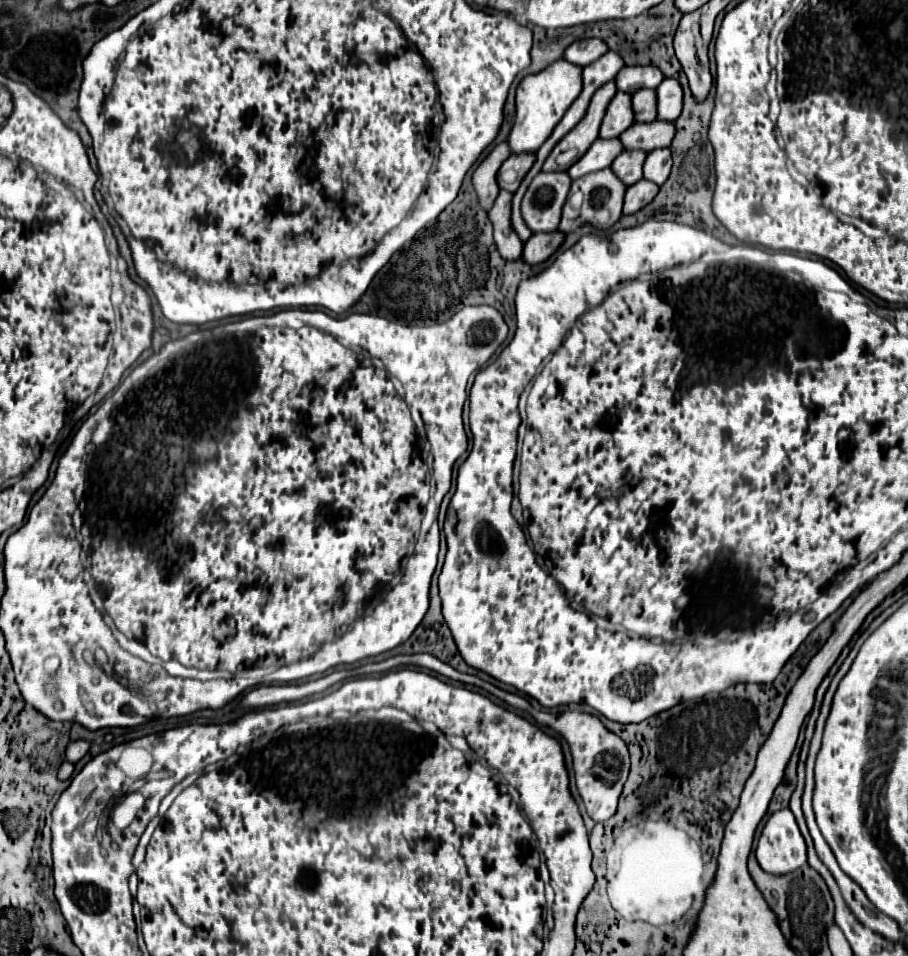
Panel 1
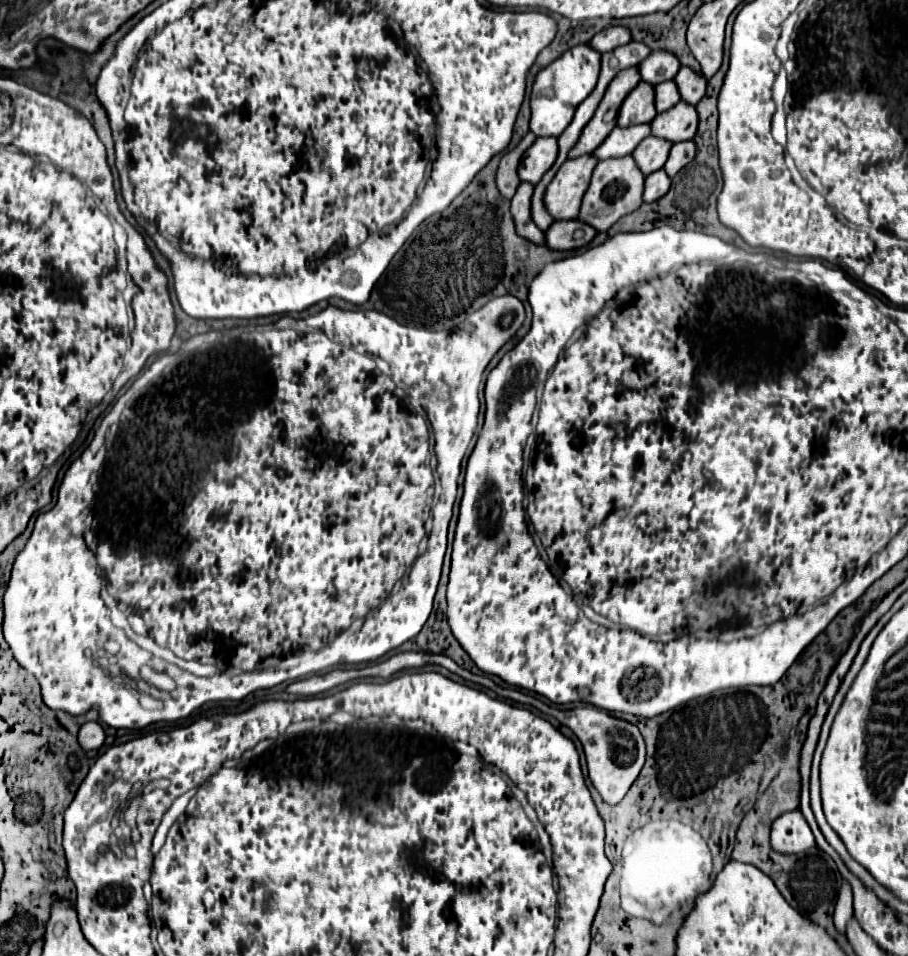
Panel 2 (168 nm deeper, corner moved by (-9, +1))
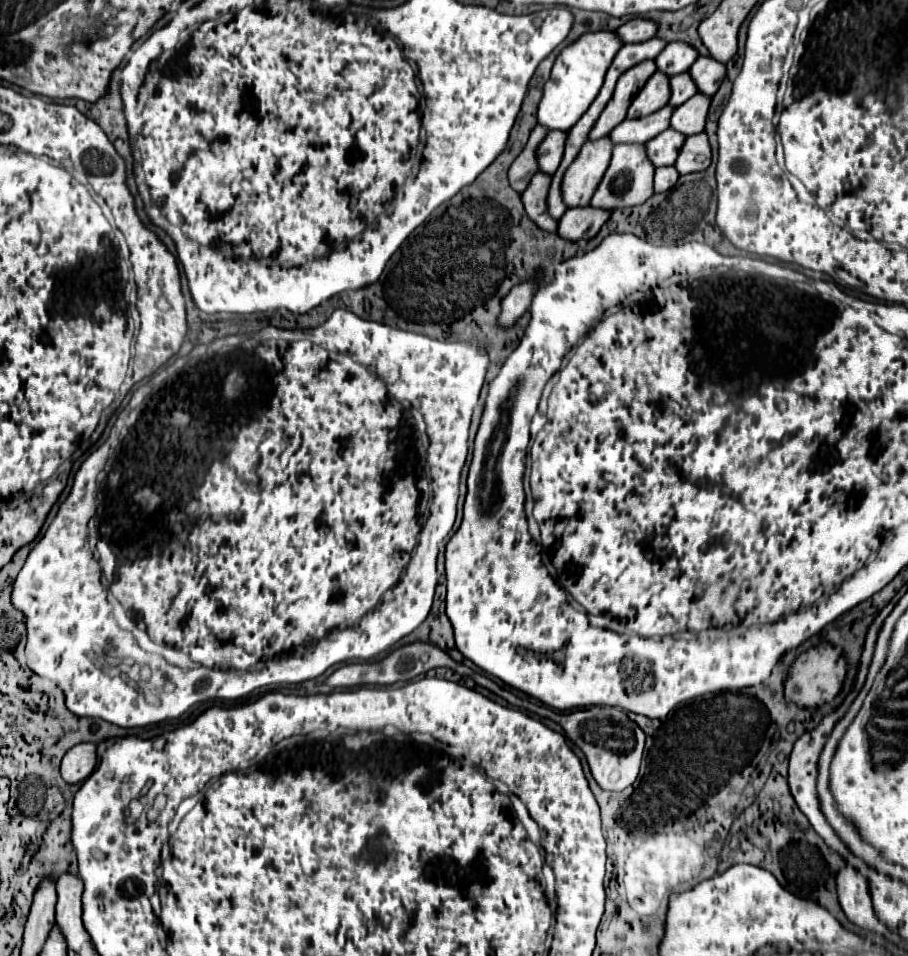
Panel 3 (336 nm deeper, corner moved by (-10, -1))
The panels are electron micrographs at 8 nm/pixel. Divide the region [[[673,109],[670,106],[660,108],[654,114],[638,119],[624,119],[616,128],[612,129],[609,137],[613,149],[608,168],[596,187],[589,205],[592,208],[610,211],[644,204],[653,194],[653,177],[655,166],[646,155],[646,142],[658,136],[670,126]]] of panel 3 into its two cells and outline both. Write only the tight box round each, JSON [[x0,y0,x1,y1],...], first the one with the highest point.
[[609,105,673,145],[589,145,655,211]]

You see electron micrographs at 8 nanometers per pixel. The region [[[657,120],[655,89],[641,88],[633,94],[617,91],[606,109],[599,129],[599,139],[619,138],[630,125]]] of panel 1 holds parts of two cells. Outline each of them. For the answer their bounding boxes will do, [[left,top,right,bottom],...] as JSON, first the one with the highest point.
[[631,88,657,123],[599,91,634,140]]

